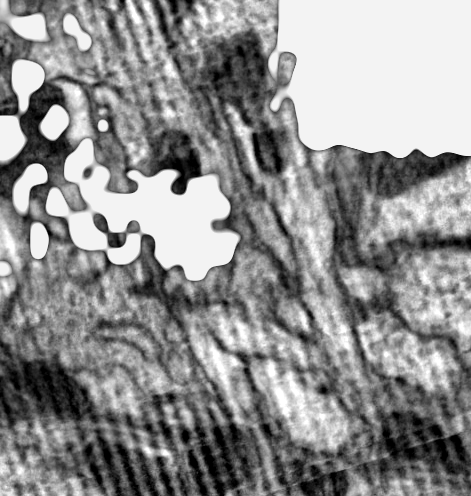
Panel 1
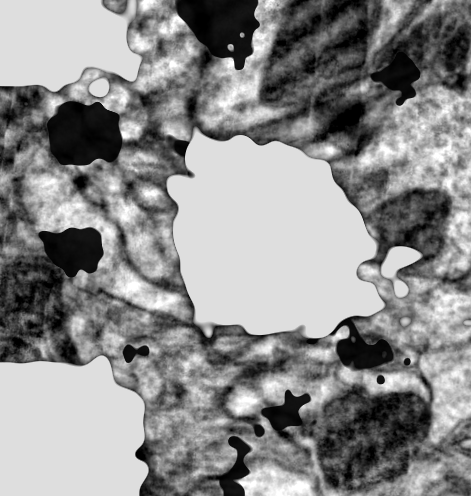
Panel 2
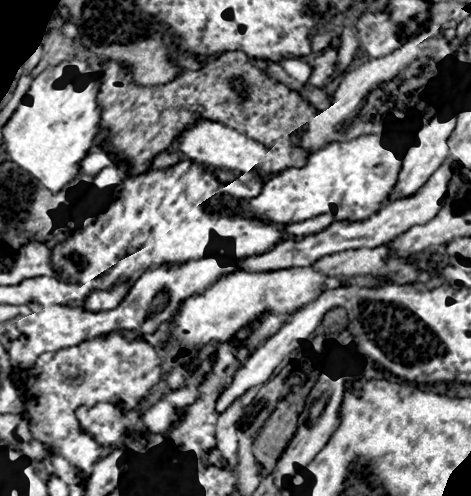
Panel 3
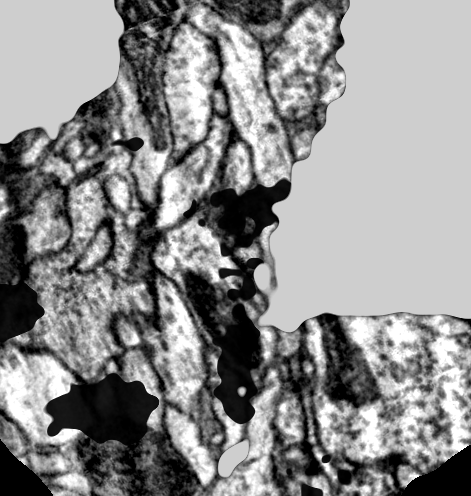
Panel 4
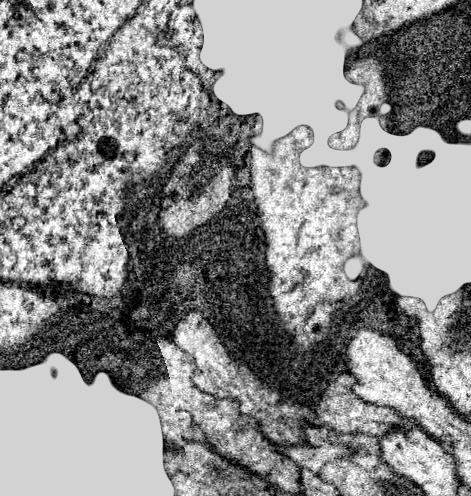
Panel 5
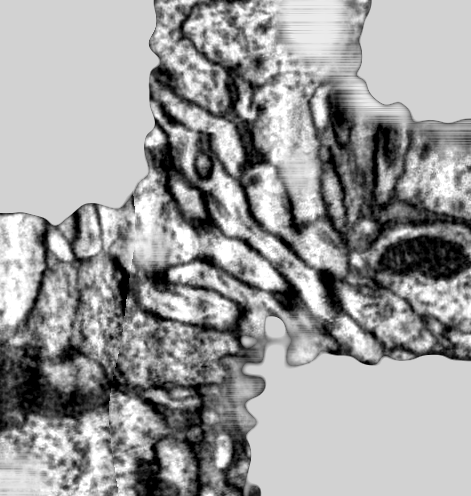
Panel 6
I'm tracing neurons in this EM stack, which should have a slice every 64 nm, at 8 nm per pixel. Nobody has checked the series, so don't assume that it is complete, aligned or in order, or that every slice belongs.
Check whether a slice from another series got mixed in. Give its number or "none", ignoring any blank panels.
5

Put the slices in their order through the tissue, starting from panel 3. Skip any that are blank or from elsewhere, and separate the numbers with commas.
3, 6, 4, 1, 2

